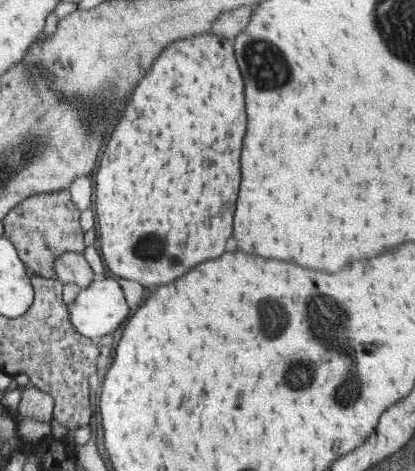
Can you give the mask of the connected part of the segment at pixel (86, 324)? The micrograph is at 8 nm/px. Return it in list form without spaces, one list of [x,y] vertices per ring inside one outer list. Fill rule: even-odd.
[[[102,277],[93,279],[85,289],[80,289],[73,303],[68,303],[69,321],[73,323],[75,331],[83,337],[98,341],[109,333],[113,333],[130,312],[123,290],[113,278]]]

